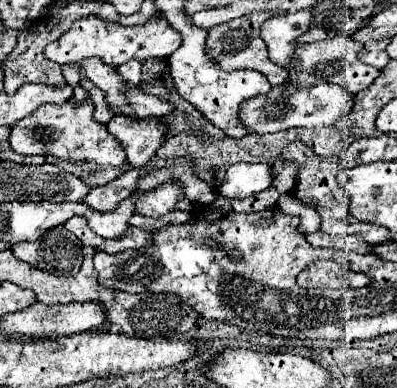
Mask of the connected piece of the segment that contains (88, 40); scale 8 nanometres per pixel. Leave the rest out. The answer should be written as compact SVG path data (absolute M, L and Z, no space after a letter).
M87 16L71 26L59 40L45 46L45 56L59 66L79 64L87 58L99 58L107 66L121 66L127 60L145 62L149 58L167 58L181 46L181 36L165 18L151 20L143 26L121 26L111 22L101 22L95 16Z

